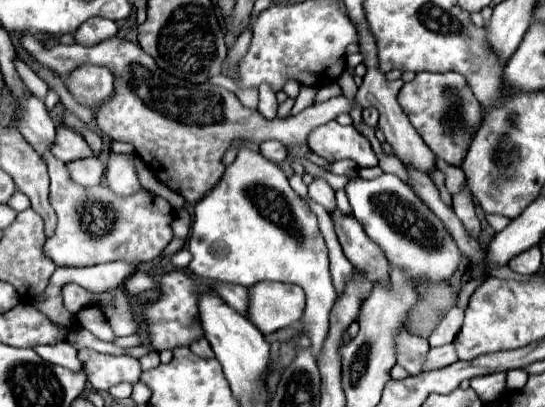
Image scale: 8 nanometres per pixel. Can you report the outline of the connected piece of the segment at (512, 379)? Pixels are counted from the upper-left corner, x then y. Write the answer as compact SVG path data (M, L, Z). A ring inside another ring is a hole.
M512 369L506 373L506 389L520 389L524 387L528 373L524 369Z

